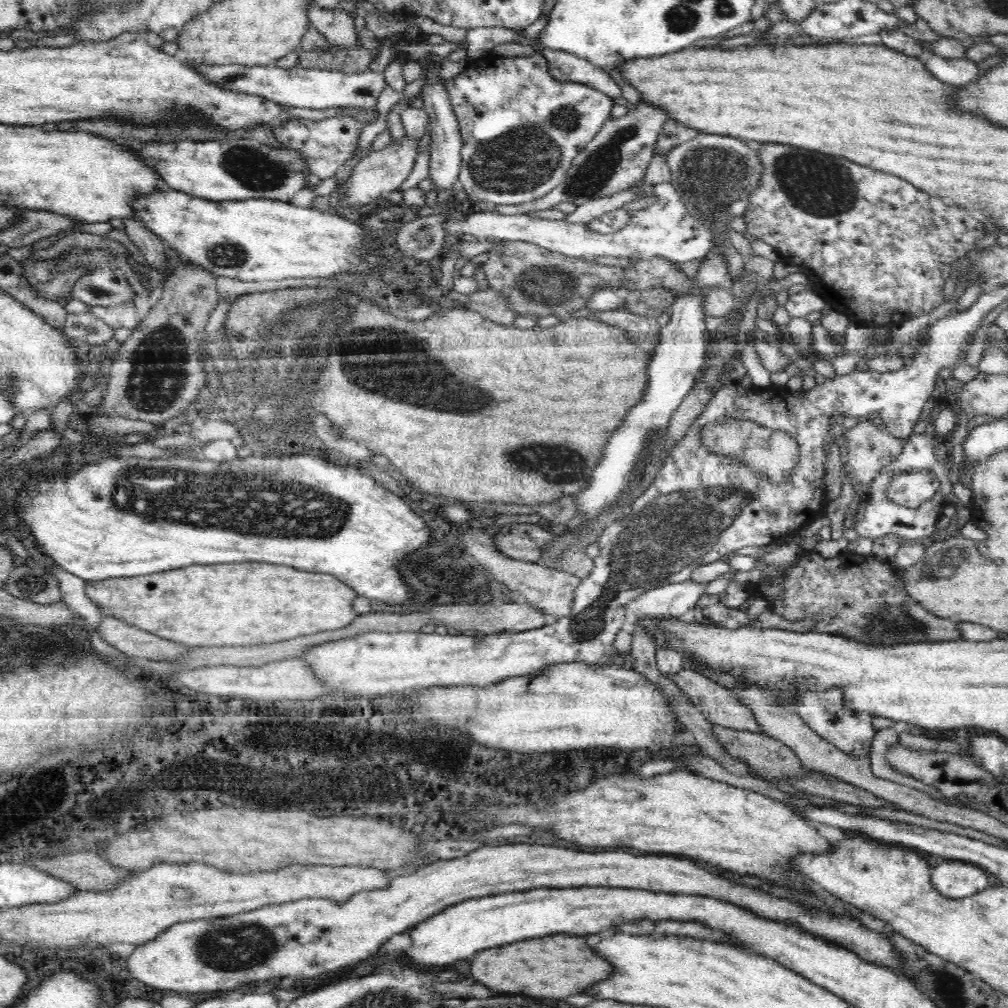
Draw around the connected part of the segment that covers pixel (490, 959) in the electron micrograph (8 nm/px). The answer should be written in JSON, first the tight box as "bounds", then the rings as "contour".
{"bounds":[470,936,608,1000],"contour":[[[544,936],[530,938],[528,942],[516,942],[512,946],[482,950],[472,962],[470,972],[476,982],[486,984],[496,992],[518,992],[564,1000],[574,996],[580,986],[588,986],[588,982],[596,982],[596,978],[604,978],[604,974],[608,974],[608,962],[604,962],[604,958],[596,958],[584,938]]]}

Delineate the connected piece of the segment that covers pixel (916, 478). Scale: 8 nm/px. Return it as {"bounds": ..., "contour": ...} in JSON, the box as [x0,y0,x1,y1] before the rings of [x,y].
{"bounds":[888,470,939,508],"contour":[[[912,470],[900,476],[892,476],[888,498],[902,506],[916,508],[932,498],[938,489],[939,482],[929,472]]]}

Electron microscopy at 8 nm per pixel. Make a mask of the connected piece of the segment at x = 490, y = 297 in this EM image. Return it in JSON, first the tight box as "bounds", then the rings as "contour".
{"bounds":[467,287,516,326],"contour":[[[490,287],[470,294],[467,307],[495,323],[510,326],[516,320],[516,313],[509,308],[504,296]]]}

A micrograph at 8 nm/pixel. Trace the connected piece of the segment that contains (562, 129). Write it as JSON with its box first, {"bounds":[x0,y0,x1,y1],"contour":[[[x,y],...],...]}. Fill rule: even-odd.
{"bounds":[445,53,614,204],"contour":[[[492,53],[470,59],[464,71],[445,82],[445,91],[461,134],[461,165],[458,182],[476,202],[526,204],[538,200],[563,182],[576,156],[596,137],[611,118],[614,99],[597,88],[561,82],[548,72],[542,53],[504,57]]]}

